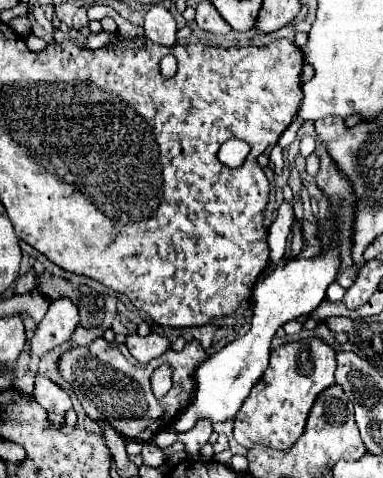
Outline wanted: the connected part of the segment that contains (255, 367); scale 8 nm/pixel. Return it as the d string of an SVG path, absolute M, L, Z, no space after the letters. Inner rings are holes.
M335 221L329 231L329 245L317 257L281 259L275 271L255 285L251 295L251 303L253 303L251 329L243 337L227 343L213 357L207 357L199 365L195 399L187 409L183 409L183 413L173 423L175 431L189 431L199 419L209 419L215 423L215 421L225 421L235 417L235 411L239 411L251 387L261 379L263 371L267 369L269 345L275 331L291 319L313 313L319 307L319 303L325 299L327 287L335 281L335 275L341 265L337 233L339 233L339 225Z

